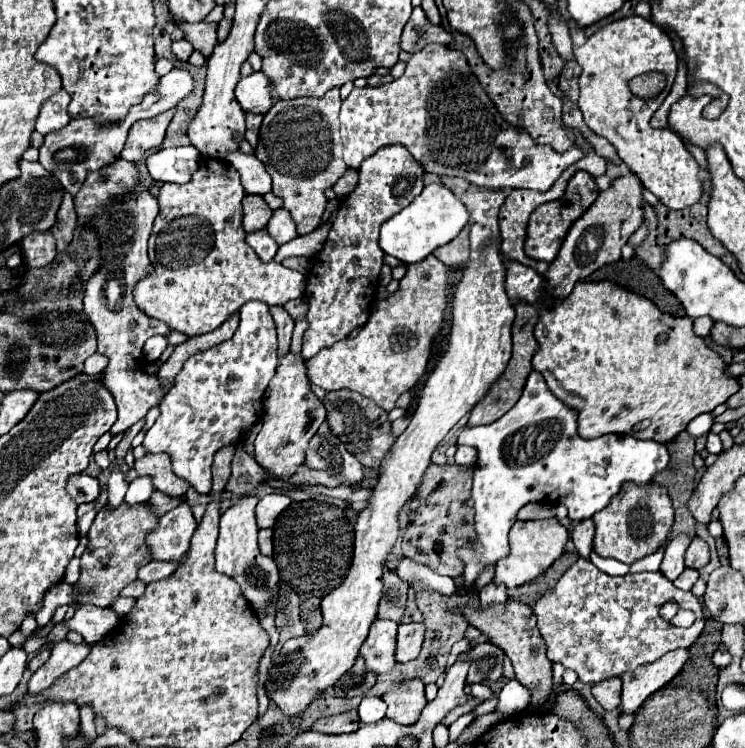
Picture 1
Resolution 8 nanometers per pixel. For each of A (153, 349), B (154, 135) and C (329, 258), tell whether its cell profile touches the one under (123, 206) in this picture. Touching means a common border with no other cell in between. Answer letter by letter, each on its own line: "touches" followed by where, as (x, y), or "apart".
A: touches (145, 341)
B: touches (127, 160)
C: apart

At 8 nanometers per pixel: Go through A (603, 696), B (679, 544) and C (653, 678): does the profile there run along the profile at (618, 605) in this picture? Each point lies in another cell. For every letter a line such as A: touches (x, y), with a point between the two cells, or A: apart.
A: touches (605, 679)
B: touches (665, 576)
C: touches (653, 661)

